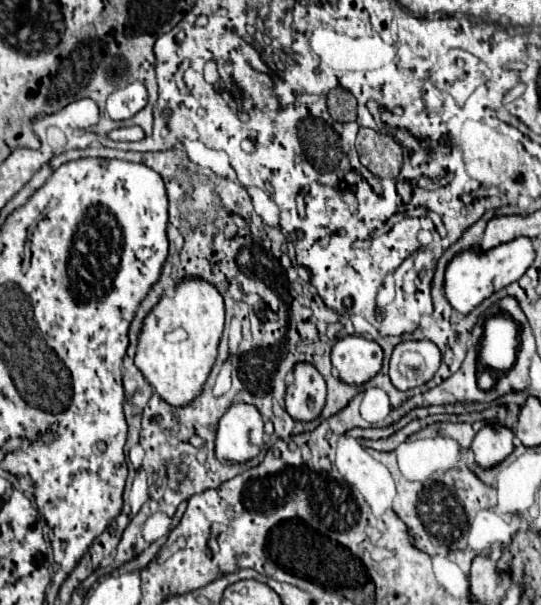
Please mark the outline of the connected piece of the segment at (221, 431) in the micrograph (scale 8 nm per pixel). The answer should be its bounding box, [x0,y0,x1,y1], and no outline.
[215,403,263,461]

